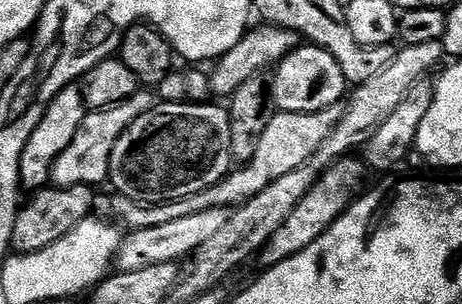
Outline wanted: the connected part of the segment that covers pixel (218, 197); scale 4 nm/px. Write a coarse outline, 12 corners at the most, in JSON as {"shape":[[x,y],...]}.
{"shape":[[343,107],[276,112],[256,156],[187,198],[144,206],[114,194],[111,219],[156,228],[236,208],[300,168]]}

